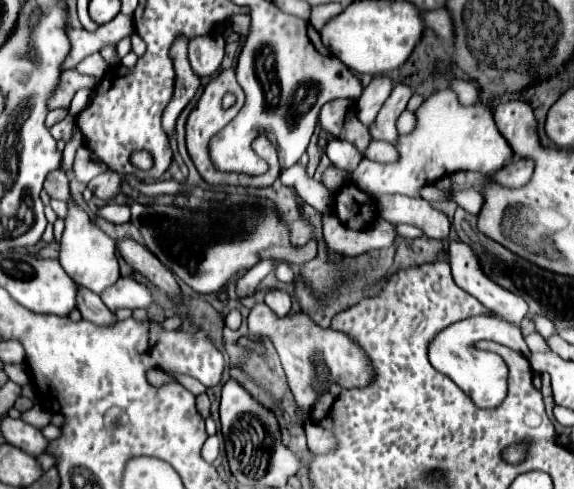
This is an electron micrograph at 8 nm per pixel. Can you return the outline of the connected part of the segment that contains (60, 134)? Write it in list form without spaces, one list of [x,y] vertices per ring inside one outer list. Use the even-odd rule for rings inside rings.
[[[67,114],[59,124],[55,124],[53,128],[51,128],[51,135],[56,140],[64,140],[68,142],[72,138],[72,131],[75,122],[75,117],[71,116],[71,114]]]

